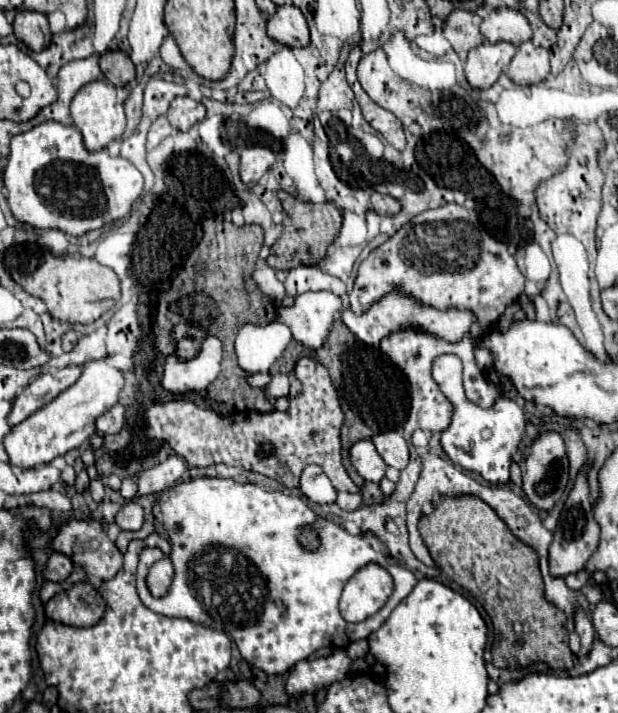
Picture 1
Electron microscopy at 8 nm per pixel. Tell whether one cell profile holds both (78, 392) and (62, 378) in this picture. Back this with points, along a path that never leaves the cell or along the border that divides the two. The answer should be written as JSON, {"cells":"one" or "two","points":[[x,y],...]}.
{"cells":"two","points":[[49,403],[56,399],[57,395],[60,395],[65,389],[71,387],[73,383],[77,382],[82,373],[82,366]]}

